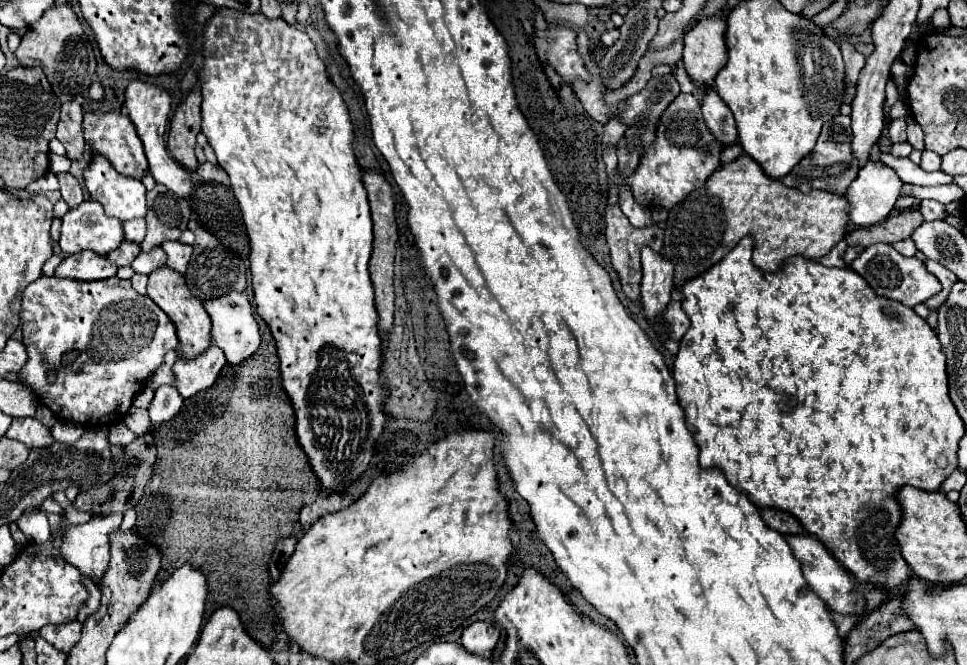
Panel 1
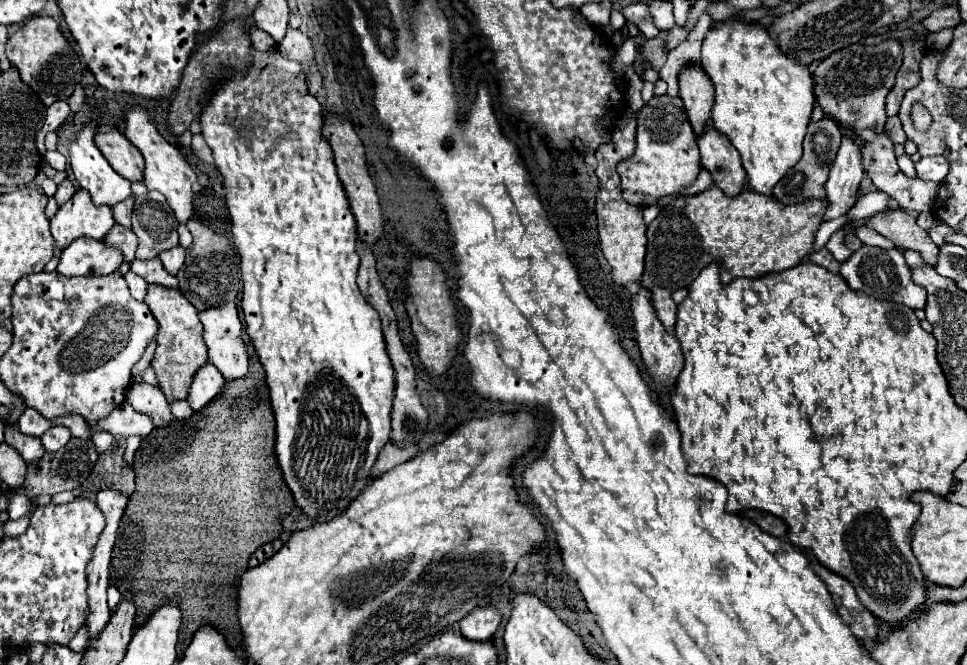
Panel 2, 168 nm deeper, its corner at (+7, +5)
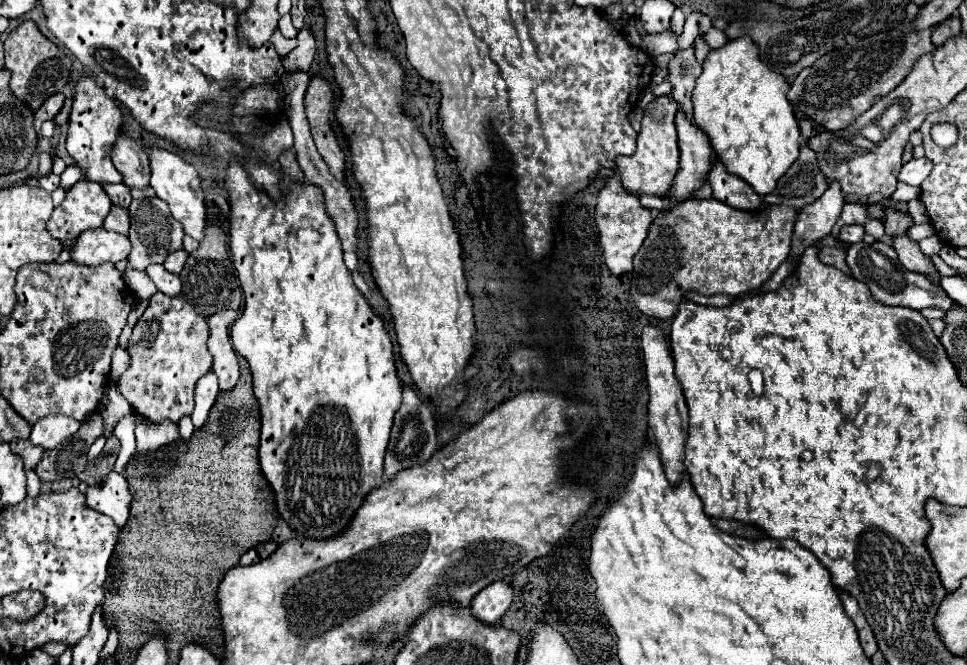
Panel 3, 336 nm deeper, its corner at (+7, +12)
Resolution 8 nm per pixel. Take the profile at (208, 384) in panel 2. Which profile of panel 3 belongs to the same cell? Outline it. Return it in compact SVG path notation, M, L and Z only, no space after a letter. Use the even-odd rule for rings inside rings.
M210 371L206 373L198 383L196 383L196 407L192 413L192 423L194 429L200 429L206 419L208 419L208 411L214 405L216 397L218 397L220 389L218 389L218 377Z

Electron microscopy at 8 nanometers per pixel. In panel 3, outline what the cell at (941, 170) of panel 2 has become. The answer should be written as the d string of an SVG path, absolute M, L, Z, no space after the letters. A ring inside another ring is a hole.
M926 157L912 159L912 161L902 165L902 169L898 173L898 181L906 183L906 185L916 185L918 187L928 177L930 171L932 171L932 163Z

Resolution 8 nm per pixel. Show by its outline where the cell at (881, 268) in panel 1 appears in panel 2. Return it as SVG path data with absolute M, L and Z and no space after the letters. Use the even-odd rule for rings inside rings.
M862 246L842 264L840 274L850 284L852 290L862 290L868 296L906 304L910 308L924 308L924 304L926 304L926 292L924 292L924 288L920 288L918 284L912 282L910 268L898 248L884 250L884 248L876 248L876 246Z

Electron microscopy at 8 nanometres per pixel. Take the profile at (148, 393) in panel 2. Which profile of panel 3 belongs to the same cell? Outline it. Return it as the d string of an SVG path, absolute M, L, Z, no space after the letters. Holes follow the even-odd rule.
M134 415L136 419L136 455L152 453L164 445L170 445L180 439L178 425L164 421L164 423L148 423L142 417Z

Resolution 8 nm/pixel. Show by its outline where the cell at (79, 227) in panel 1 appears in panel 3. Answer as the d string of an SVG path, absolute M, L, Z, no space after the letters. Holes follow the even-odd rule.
M80 179L54 209L48 221L48 231L60 241L76 239L86 229L102 227L110 207L110 197L104 193L100 183Z

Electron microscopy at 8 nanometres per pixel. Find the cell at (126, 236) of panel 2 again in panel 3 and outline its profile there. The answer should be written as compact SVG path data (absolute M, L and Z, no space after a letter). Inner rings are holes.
M112 207L106 221L104 221L104 227L110 229L110 231L118 231L122 235L128 235L128 227L130 227L130 217L128 217L128 209L124 207Z

